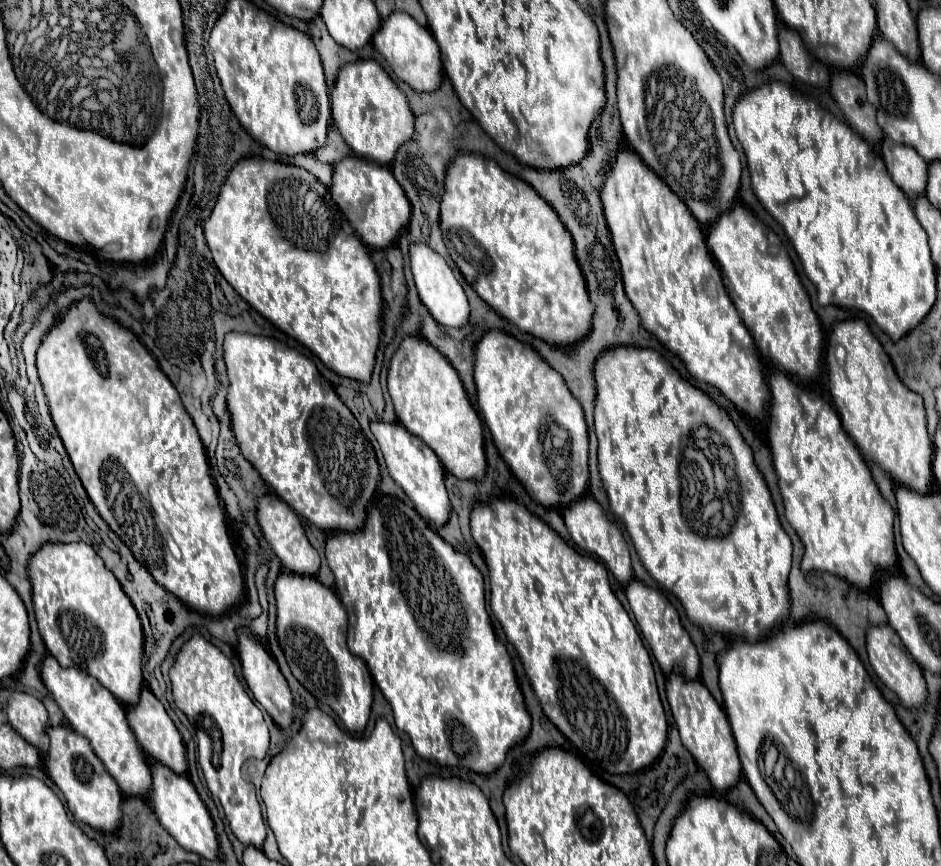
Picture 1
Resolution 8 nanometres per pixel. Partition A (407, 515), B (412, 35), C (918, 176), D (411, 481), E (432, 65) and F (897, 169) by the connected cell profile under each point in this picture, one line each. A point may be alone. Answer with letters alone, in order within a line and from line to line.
A
B E
C F
D

